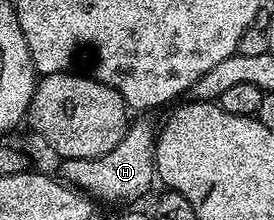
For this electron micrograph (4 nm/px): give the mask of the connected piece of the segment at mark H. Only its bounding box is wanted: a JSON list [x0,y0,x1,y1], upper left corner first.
[59,119,157,204]

